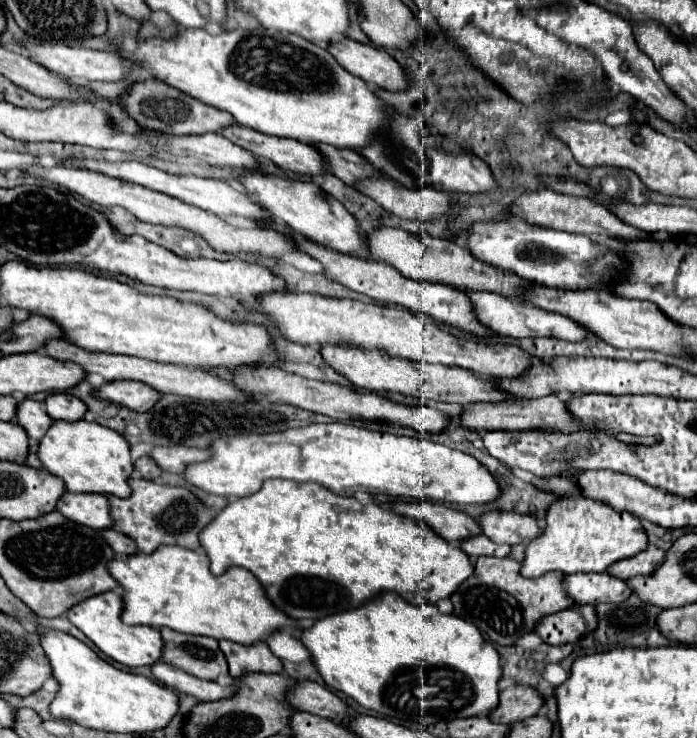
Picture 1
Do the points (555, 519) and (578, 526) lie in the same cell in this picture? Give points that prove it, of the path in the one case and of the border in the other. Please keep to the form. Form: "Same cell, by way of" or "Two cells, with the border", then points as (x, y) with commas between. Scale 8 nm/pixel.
Same cell, by way of (578, 523)

